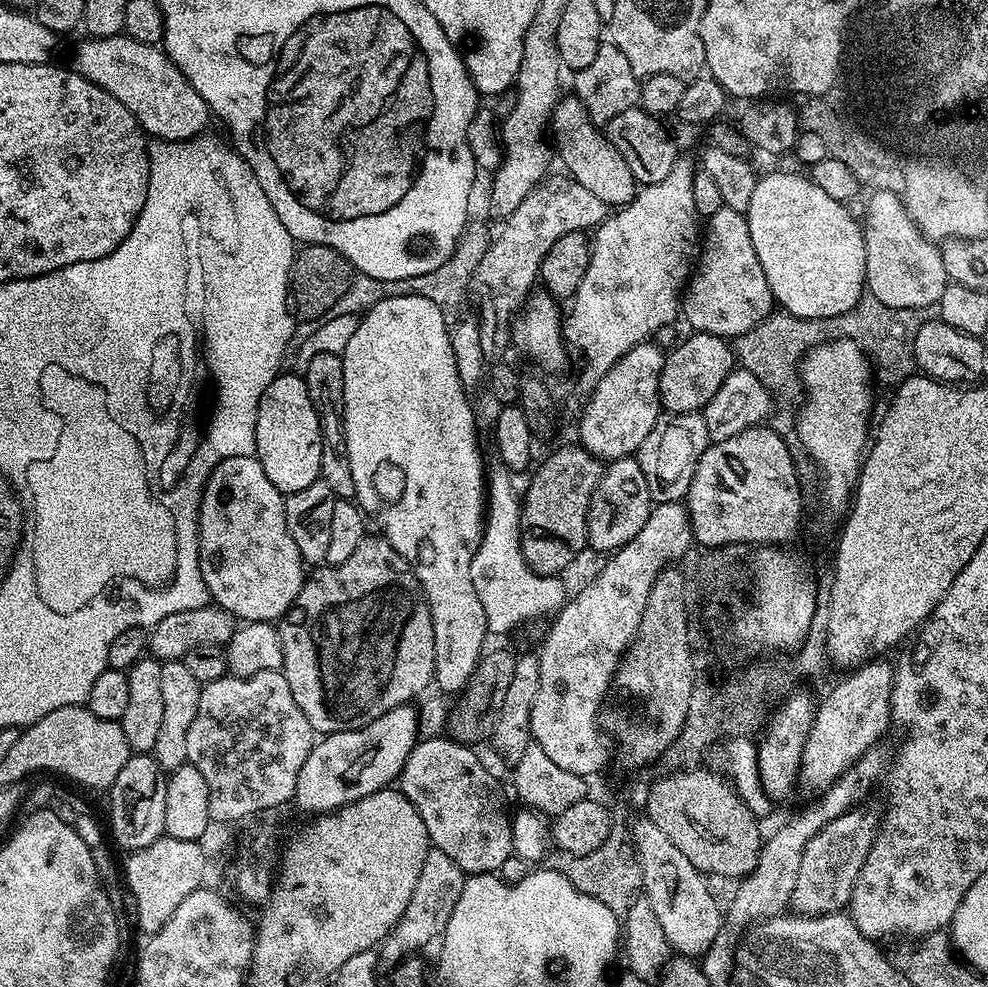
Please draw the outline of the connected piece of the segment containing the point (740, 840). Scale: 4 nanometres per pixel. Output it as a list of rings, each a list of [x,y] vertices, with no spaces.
[[[705,766],[672,770],[668,776],[660,776],[653,784],[647,785],[648,802],[646,805],[647,819],[666,834],[678,849],[682,850],[686,858],[693,863],[694,867],[703,874],[713,872],[716,876],[729,876],[732,882],[739,881],[749,876],[758,862],[758,854],[762,845],[761,826],[756,817],[747,808],[745,802],[736,792],[733,785],[723,776],[711,772]]]

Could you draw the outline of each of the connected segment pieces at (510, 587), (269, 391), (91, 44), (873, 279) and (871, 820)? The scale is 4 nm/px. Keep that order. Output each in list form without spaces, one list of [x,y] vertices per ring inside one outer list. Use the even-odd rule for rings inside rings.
[[[499,462],[493,463],[486,472],[486,515],[484,537],[470,562],[470,578],[486,610],[489,633],[508,632],[543,612],[555,614],[564,607],[563,579],[560,576],[539,576],[526,562],[520,541],[520,509],[522,496],[516,492],[513,473]]]
[[[281,374],[266,386],[258,402],[256,423],[256,454],[266,478],[274,482],[279,492],[289,493],[306,490],[315,480],[320,479],[322,442],[326,435],[320,416],[314,410],[314,402],[306,390],[303,375]]]
[[[127,34],[84,38],[72,56],[71,67],[80,76],[106,90],[156,140],[194,140],[210,121],[208,103],[190,86],[182,70],[168,57],[163,47],[143,44]]]
[[[875,190],[870,196],[864,216],[862,215],[864,241],[866,242],[867,278],[865,287],[867,291],[878,298],[882,304],[896,310],[915,311],[918,308],[926,308],[930,304],[937,305],[942,291],[950,282],[946,274],[945,263],[942,262],[940,248],[927,236],[921,234],[920,228],[913,222],[909,212],[905,209],[903,197],[899,193]]]
[[[849,810],[826,822],[826,826],[806,842],[790,903],[799,915],[824,916],[827,912],[839,912],[847,905],[878,831],[878,816],[860,811]]]

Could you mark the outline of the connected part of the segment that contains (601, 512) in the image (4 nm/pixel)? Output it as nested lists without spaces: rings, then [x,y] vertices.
[[[623,456],[605,467],[604,477],[598,482],[588,507],[588,548],[591,551],[611,554],[626,542],[630,542],[646,526],[653,510],[650,490],[646,490],[646,478],[635,456]]]

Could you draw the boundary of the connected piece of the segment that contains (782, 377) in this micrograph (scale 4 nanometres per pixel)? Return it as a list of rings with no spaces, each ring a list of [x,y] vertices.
[[[864,304],[864,308],[853,306],[856,312],[849,310],[830,318],[798,318],[783,310],[773,311],[763,317],[758,326],[746,334],[735,337],[734,356],[739,367],[750,370],[762,386],[775,394],[784,404],[795,405],[802,396],[800,382],[800,362],[804,355],[827,340],[853,340],[864,349],[877,381],[889,386],[900,384],[913,375],[916,360],[908,360],[908,344],[904,344],[904,328],[876,304]]]

